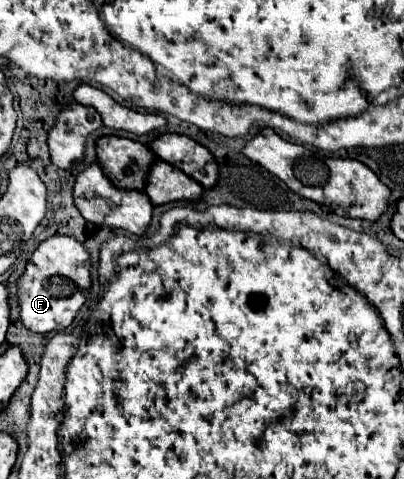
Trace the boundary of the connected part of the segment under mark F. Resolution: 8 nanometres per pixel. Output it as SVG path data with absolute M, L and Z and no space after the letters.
M51 236L43 240L25 264L17 280L19 318L25 328L33 332L61 332L65 330L85 302L85 290L91 286L89 252L75 238Z

